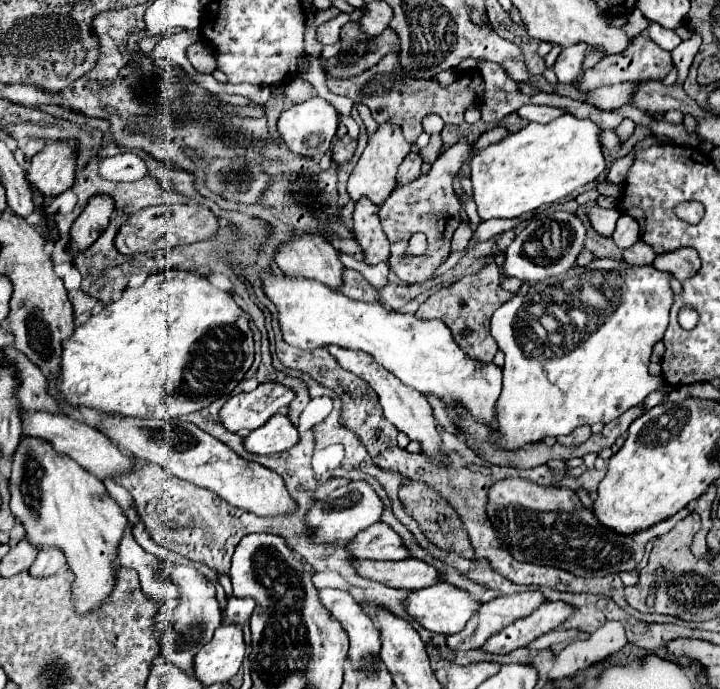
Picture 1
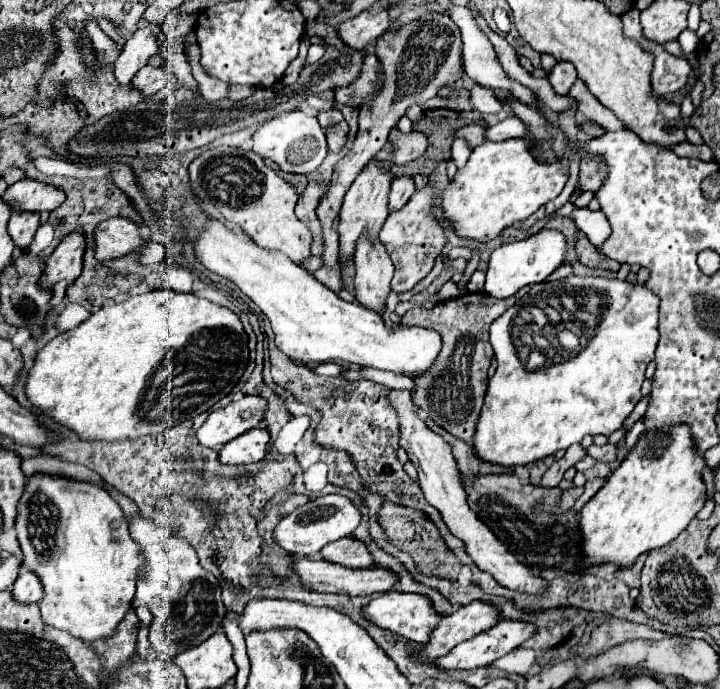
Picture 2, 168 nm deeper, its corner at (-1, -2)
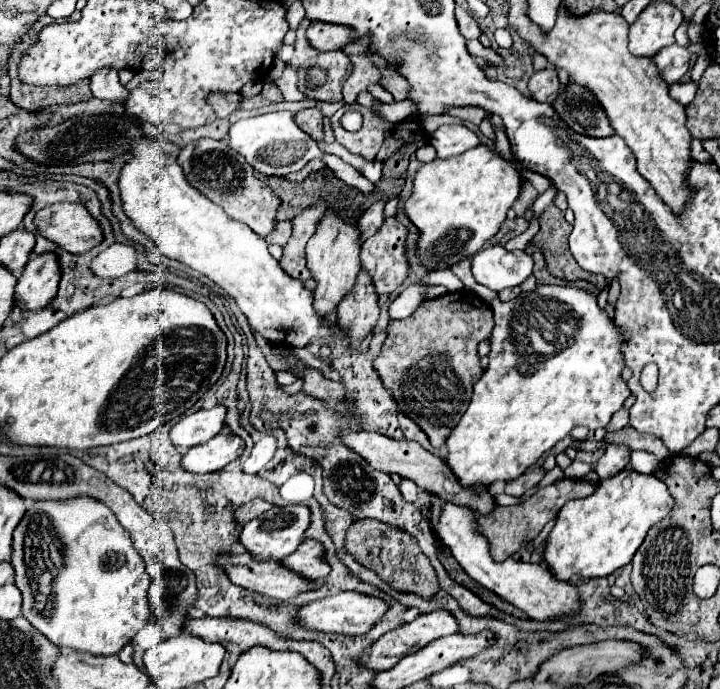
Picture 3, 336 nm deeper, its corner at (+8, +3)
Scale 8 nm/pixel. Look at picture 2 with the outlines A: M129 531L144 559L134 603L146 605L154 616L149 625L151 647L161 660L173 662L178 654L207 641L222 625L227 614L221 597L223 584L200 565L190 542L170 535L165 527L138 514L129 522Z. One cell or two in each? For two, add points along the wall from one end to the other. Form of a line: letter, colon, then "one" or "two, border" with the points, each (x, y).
A: one

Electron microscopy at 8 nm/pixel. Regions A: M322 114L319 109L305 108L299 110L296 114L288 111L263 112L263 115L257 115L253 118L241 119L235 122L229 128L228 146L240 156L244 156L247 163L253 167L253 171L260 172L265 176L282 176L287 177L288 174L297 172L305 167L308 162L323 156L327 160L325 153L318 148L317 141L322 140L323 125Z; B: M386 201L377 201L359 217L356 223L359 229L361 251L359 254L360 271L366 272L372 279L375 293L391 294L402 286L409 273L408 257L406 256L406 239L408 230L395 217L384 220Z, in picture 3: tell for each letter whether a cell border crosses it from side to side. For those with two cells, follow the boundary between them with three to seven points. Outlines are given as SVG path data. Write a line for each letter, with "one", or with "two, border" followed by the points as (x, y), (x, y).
A: two, border (294, 114), (293, 120), (316, 141)
B: two, border (384, 220), (373, 233), (361, 243)

